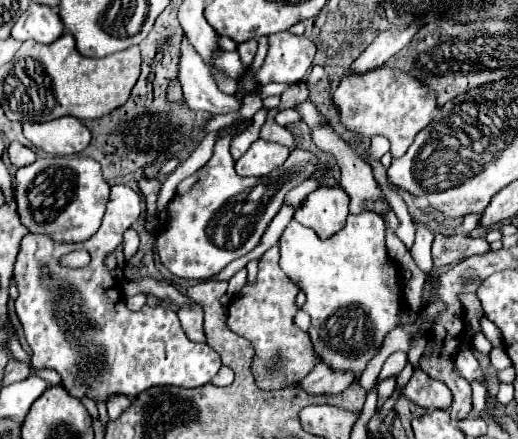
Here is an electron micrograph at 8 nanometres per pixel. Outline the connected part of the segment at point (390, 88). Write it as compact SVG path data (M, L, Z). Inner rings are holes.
M381 65L367 73L347 71L333 93L335 105L339 107L341 121L359 141L367 141L371 135L385 135L390 142L393 158L402 157L415 135L427 127L437 111L435 93L415 79L411 73Z

